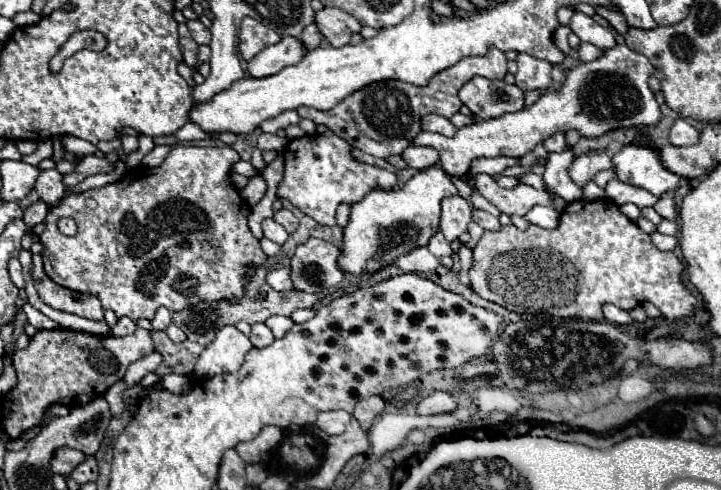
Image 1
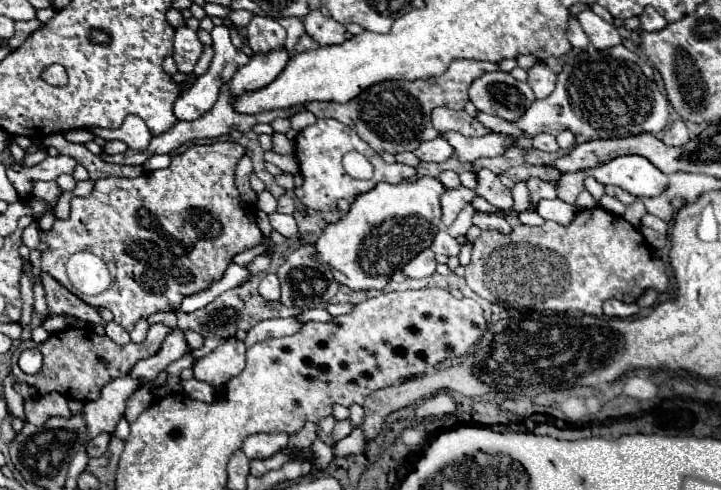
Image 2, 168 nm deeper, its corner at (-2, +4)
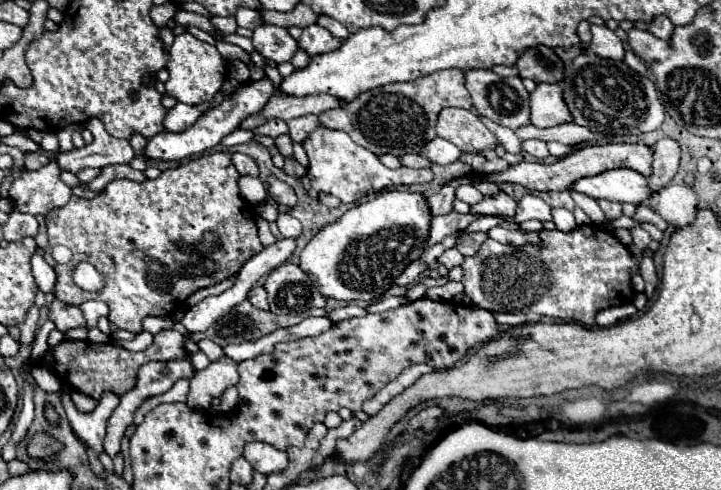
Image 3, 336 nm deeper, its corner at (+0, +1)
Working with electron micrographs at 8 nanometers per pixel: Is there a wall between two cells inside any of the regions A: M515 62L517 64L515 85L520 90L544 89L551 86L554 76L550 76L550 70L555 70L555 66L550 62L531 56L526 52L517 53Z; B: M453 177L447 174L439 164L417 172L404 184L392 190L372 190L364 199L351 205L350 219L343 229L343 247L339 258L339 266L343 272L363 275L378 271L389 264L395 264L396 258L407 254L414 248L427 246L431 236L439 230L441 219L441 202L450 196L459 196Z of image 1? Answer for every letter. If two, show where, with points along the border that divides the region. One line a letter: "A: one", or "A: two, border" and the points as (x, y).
A: one
B: one

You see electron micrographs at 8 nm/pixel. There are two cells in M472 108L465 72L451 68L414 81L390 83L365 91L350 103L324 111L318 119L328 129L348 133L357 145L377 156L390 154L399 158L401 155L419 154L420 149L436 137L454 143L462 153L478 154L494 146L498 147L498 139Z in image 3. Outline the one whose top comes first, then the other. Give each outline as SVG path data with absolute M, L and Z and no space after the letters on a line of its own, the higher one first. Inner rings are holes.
M444 69L419 77L414 81L390 83L365 91L350 103L324 111L318 119L328 129L344 131L357 145L377 156L419 154L420 149L437 137L435 125L442 109L473 108L472 98L466 88L465 72L461 69Z
M448 107L442 109L435 125L437 137L454 143L462 153L478 154L498 147L496 136L480 121L479 114L471 110Z

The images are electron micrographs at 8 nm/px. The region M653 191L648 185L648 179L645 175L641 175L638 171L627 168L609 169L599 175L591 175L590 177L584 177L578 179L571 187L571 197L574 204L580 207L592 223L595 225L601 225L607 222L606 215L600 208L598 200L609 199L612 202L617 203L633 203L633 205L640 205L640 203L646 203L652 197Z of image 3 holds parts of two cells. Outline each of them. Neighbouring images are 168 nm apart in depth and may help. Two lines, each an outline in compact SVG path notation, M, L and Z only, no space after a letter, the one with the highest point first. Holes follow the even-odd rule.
M627 168L609 169L599 175L578 179L571 190L584 193L594 199L609 199L617 203L640 205L652 197L648 179L638 171Z
M571 190L571 197L574 204L576 204L577 207L580 207L580 209L582 209L582 211L588 215L588 218L592 223L595 223L595 225L601 225L607 222L606 215L604 215L603 211L601 210L597 199L574 190Z

